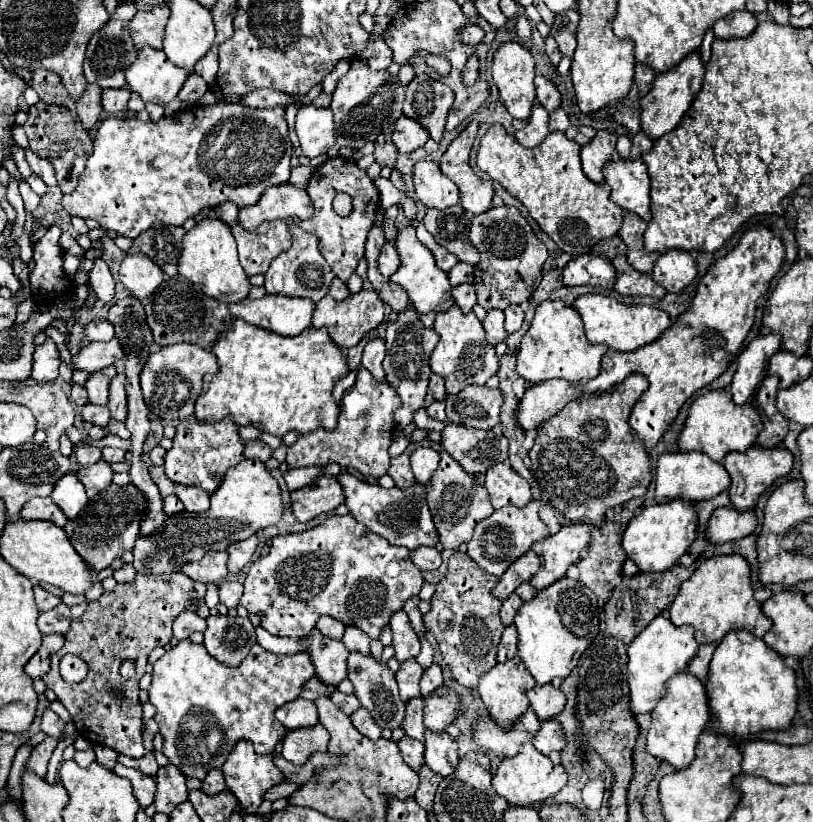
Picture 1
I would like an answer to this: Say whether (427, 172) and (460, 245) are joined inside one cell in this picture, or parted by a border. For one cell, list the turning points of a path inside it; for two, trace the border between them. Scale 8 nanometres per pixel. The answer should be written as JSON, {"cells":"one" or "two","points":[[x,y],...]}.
{"cells":"two","points":[[428,208],[439,208],[440,210],[443,210],[443,207],[449,208],[450,206],[455,206],[459,203]]}

